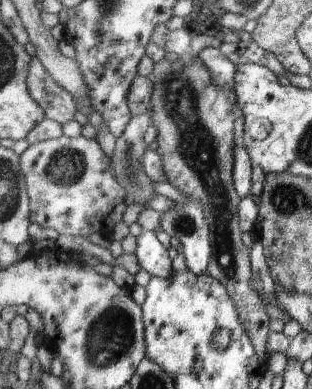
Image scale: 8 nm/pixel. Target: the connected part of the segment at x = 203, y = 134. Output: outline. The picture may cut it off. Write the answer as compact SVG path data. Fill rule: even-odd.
M162 58L154 63L151 77L151 124L157 129L153 147L161 156L169 183L183 192L189 202L199 202L203 208L211 238L211 260L205 274L225 286L237 308L239 322L255 346L259 362L266 367L270 353L266 346L271 332L270 319L260 293L251 284L250 248L245 247L241 241L242 230L238 215L241 198L235 190L232 177L233 128L237 120L233 113L237 104L234 88L225 90L223 86L217 86L211 70L207 70L207 66L198 59L183 64L183 60L171 62Z

